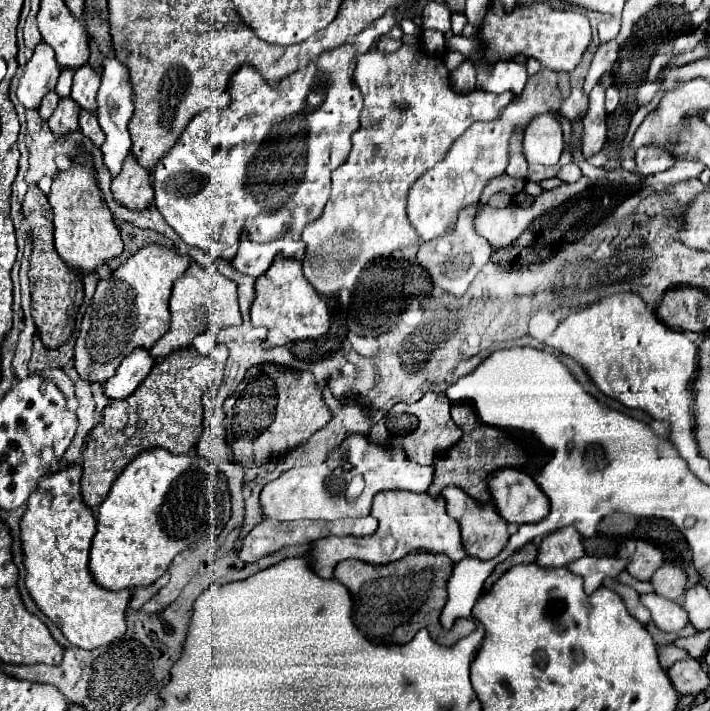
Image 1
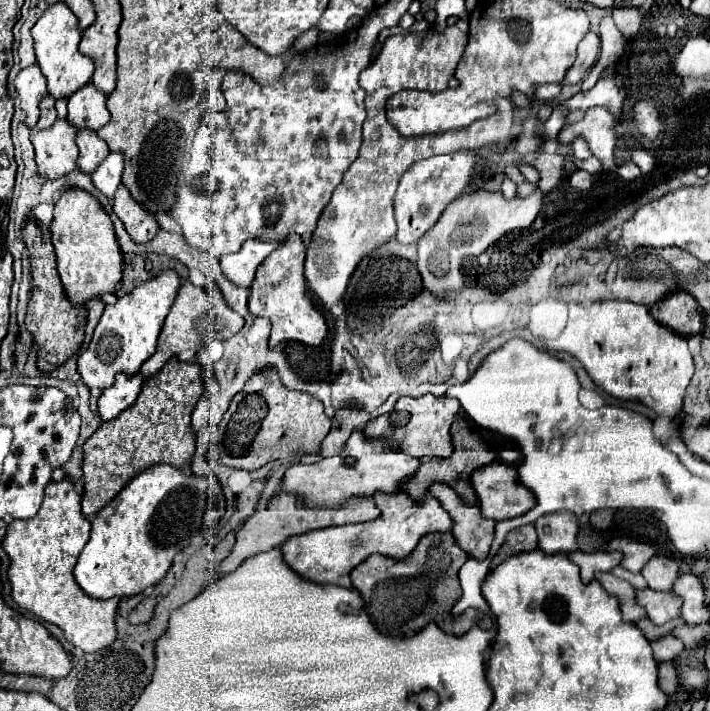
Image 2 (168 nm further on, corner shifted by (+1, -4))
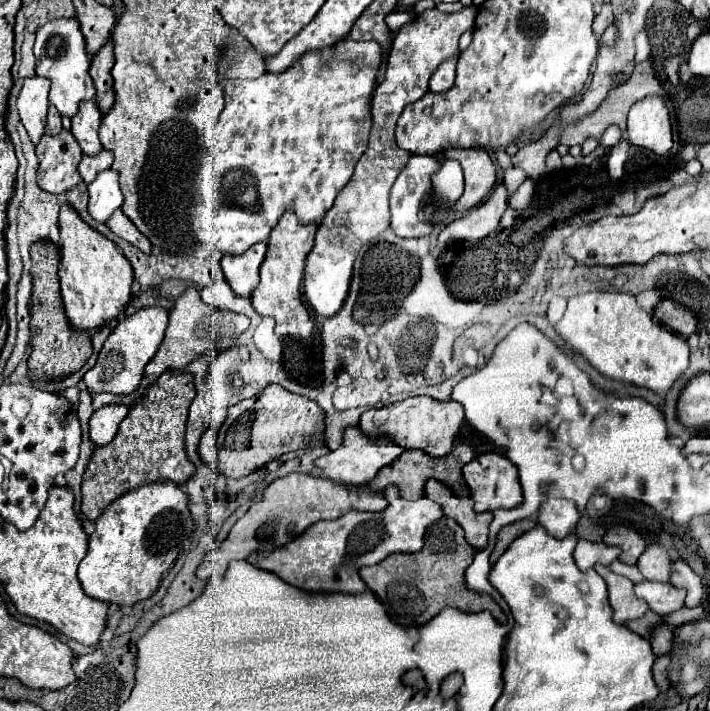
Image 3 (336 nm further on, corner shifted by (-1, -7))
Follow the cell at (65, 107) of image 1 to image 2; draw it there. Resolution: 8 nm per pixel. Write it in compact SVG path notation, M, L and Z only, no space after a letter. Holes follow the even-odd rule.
M57 120L47 130L33 130L31 142L35 146L37 172L45 180L55 180L77 168L79 148L75 144L77 130L67 120Z

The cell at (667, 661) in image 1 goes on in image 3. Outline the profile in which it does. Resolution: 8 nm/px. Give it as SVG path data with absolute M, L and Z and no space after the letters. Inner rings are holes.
M661 623L653 629L653 639L651 639L651 649L655 655L669 655L673 647L673 631L669 629L667 623Z

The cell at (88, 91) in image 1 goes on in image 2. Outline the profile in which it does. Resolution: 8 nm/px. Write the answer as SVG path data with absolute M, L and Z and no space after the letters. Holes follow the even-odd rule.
M87 84L87 88L81 88L75 92L75 96L69 98L69 114L67 120L77 130L99 130L109 120L109 110L105 106L107 96L95 86Z

